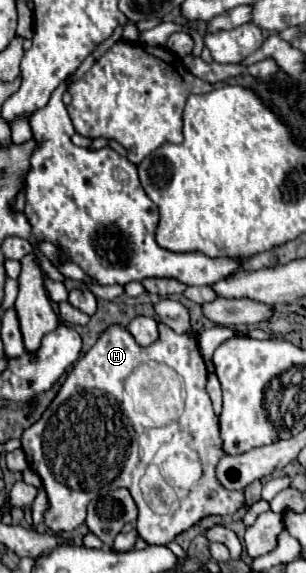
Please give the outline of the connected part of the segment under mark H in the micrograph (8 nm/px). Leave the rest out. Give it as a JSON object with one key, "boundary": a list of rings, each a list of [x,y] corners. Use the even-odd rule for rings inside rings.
{"boundary":[[[160,323],[160,339],[148,347],[140,347],[124,327],[110,327],[94,347],[74,363],[54,401],[20,437],[26,461],[30,469],[40,475],[50,499],[44,523],[54,533],[78,529],[86,521],[88,503],[100,495],[100,489],[108,489],[108,483],[114,483],[116,487],[122,485],[132,493],[138,505],[138,535],[150,545],[166,545],[174,541],[176,535],[204,517],[234,515],[238,509],[246,507],[244,489],[230,491],[216,479],[216,465],[224,457],[224,449],[218,419],[206,393],[206,375],[208,371],[198,341],[188,335],[176,335],[170,327],[164,327],[164,323]]]}

